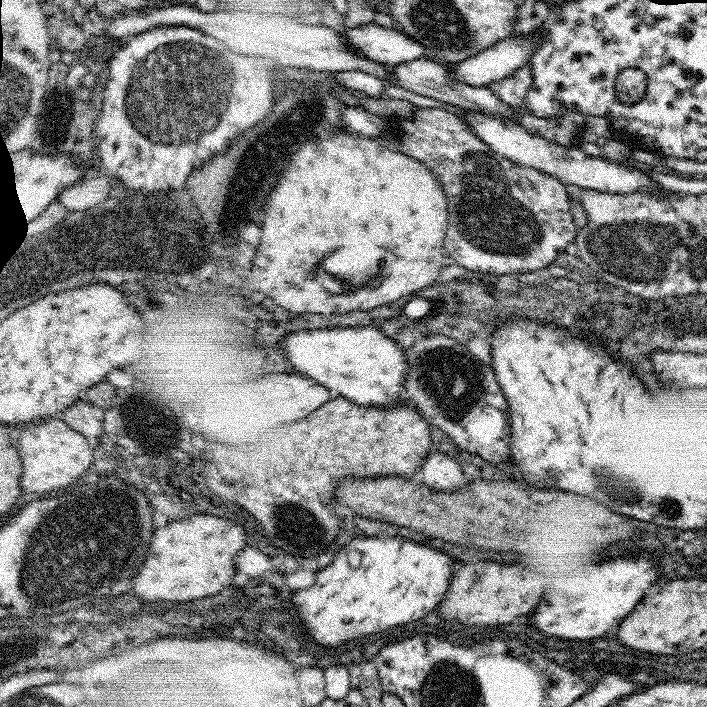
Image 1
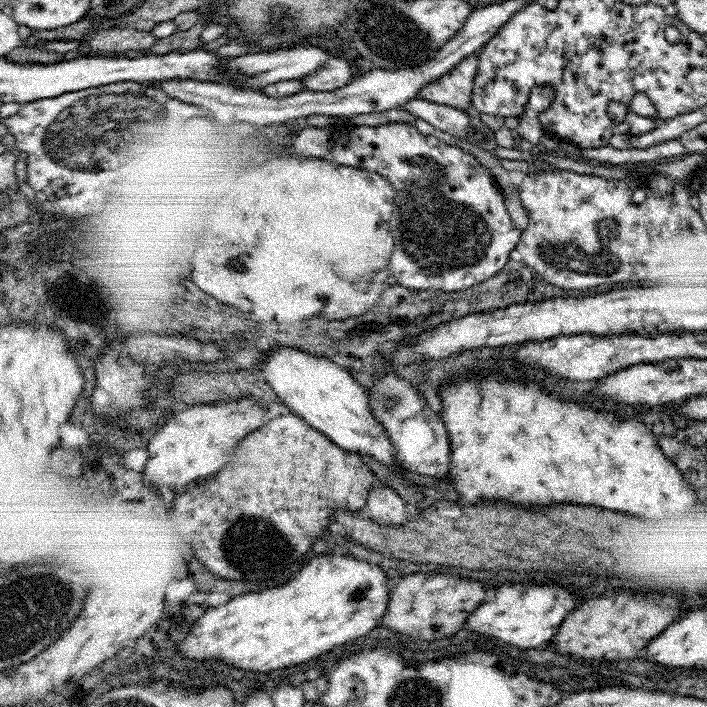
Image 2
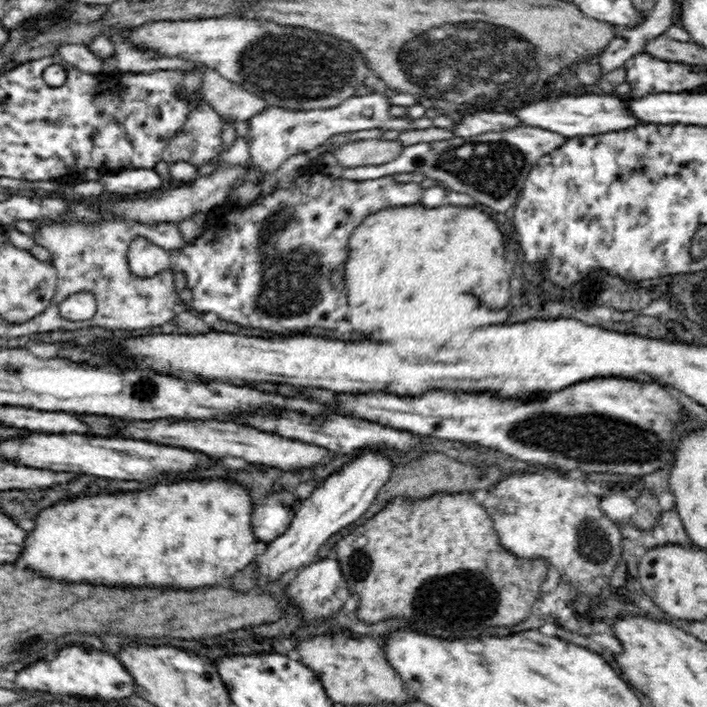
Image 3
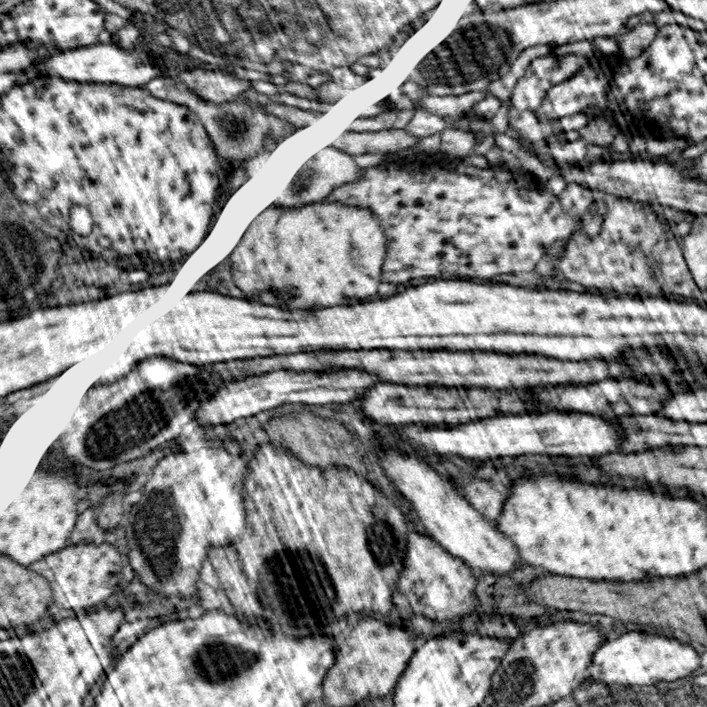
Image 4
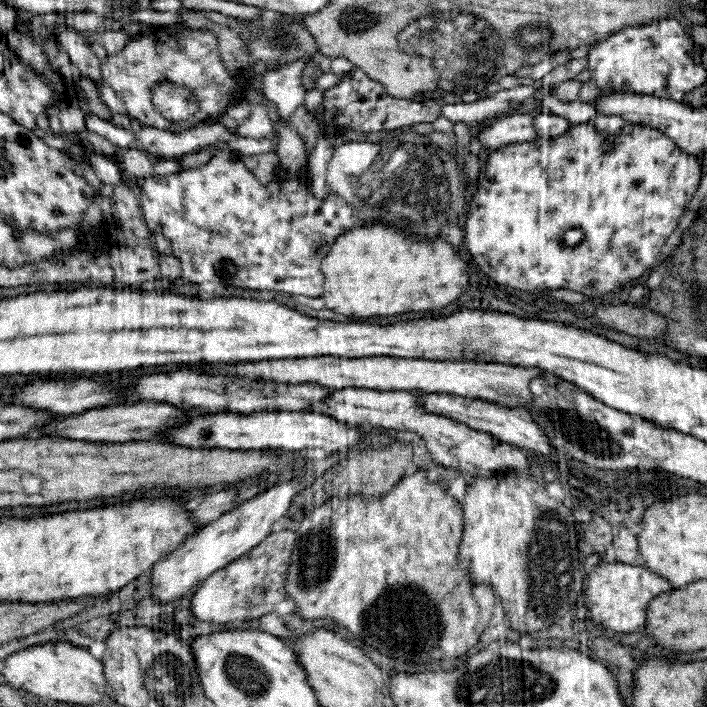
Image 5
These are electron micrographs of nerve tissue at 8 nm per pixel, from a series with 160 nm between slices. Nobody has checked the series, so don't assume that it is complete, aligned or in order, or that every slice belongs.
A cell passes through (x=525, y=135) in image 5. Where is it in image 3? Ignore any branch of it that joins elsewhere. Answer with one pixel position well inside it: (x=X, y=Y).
(x=479, y=122)

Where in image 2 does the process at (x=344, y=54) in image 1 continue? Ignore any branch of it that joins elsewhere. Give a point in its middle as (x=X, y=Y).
(x=0, y=82)

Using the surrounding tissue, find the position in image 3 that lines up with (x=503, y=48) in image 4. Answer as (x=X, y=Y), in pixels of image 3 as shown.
(x=243, y=55)

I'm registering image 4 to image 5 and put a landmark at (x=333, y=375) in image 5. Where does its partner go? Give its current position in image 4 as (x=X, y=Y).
(x=378, y=367)

